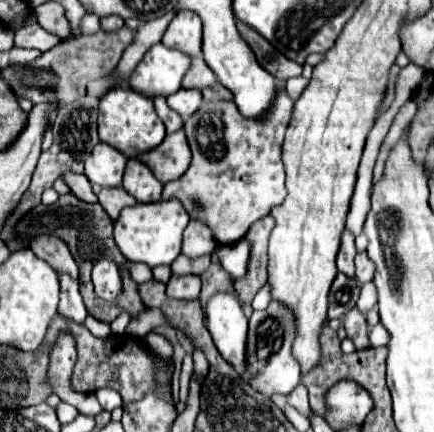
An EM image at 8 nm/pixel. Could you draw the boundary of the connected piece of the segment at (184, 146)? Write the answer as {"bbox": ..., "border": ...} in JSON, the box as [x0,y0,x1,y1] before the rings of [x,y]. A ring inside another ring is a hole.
{"bbox":[138,129,192,183],"border":[[[180,129],[172,135],[168,135],[156,149],[142,153],[138,159],[142,163],[146,163],[162,183],[168,183],[168,181],[180,177],[188,169],[190,157],[192,155],[190,155],[186,135]]]}

